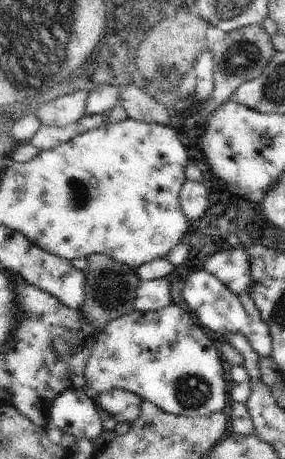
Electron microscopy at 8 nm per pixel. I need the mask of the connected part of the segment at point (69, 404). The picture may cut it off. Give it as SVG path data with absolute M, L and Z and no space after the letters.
M82 389L62 391L48 407L48 425L58 427L64 433L74 435L78 441L94 441L104 425L96 413L94 401L84 395Z

